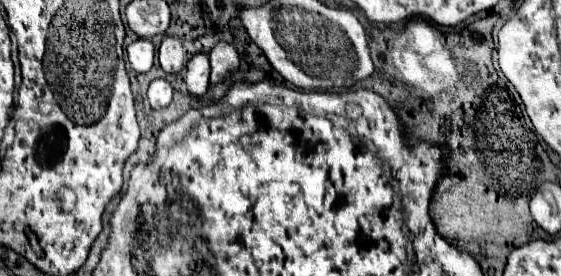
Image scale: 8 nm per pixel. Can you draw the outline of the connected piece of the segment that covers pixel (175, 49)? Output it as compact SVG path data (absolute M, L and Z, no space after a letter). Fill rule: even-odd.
M166 36L158 48L158 60L164 72L180 72L184 68L182 40L178 36Z

